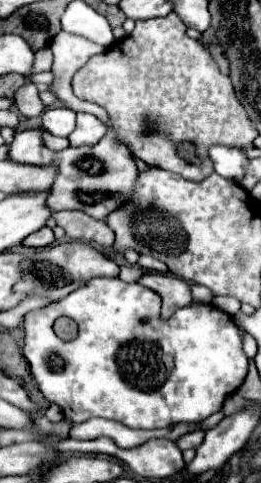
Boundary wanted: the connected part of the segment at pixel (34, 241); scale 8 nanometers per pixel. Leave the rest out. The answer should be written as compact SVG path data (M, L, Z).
M41 227L37 233L31 233L29 237L25 237L23 245L25 245L25 247L47 247L47 245L51 245L53 241L55 241L53 231L51 231L49 227Z

